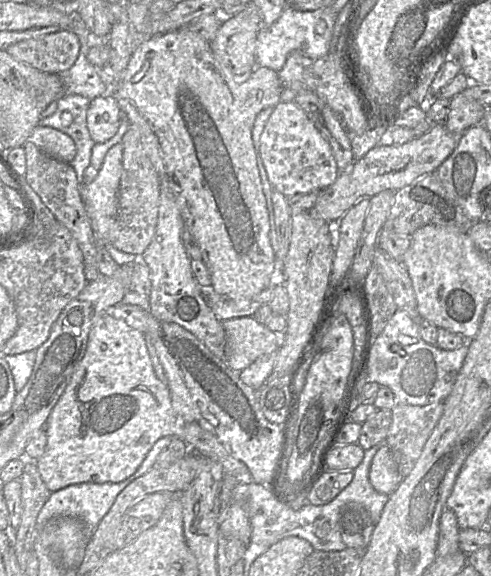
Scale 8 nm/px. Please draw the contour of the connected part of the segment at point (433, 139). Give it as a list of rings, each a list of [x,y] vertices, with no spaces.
[[[433,123],[428,132],[401,145],[377,145],[347,170],[339,173],[333,184],[319,191],[310,215],[326,222],[340,219],[359,199],[381,191],[397,191],[420,177],[435,172],[453,152],[460,135],[447,130],[443,123]]]

